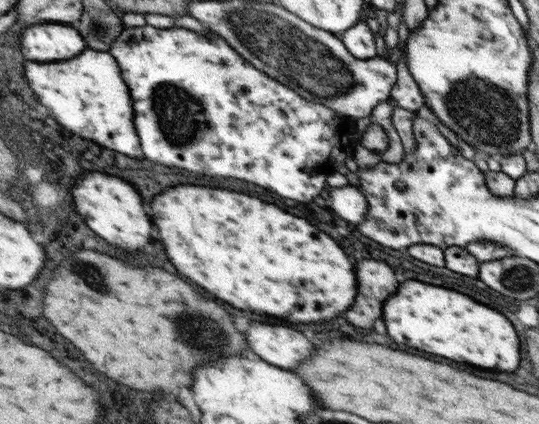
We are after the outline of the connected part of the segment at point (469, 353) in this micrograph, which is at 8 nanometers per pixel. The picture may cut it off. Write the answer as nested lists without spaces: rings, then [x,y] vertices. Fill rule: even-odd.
[[[403,280],[399,282],[399,292],[389,296],[387,304],[383,304],[381,320],[393,342],[459,364],[505,372],[515,370],[519,362],[519,342],[505,316],[447,288]]]

